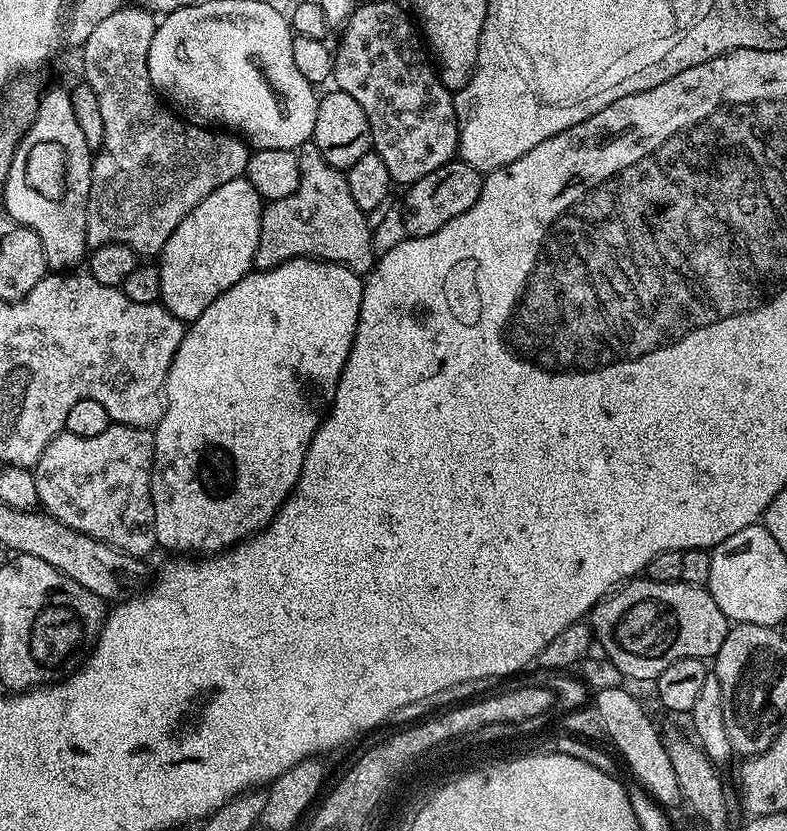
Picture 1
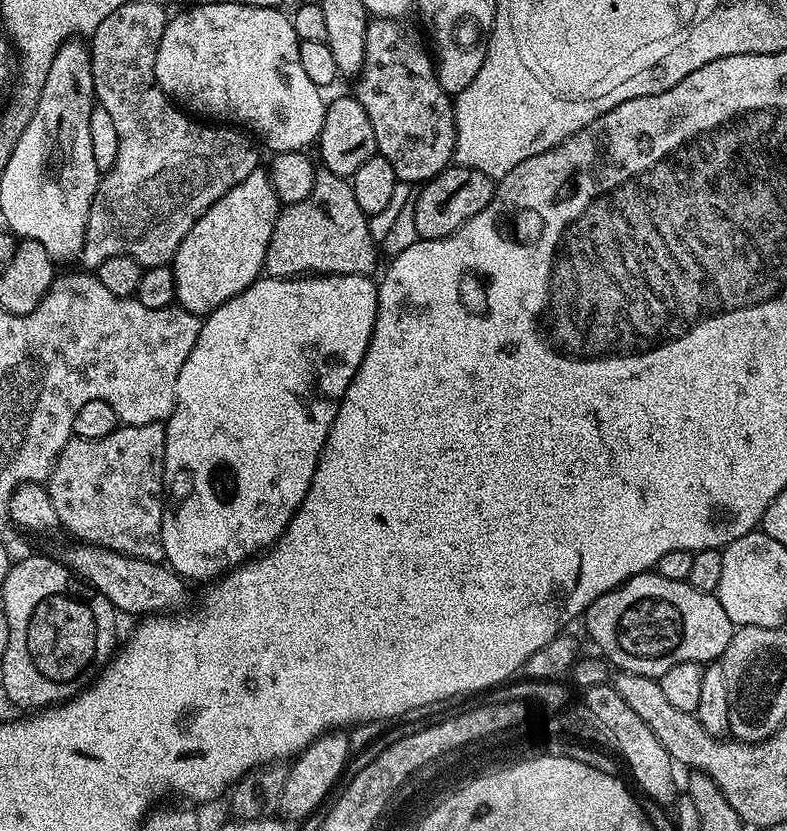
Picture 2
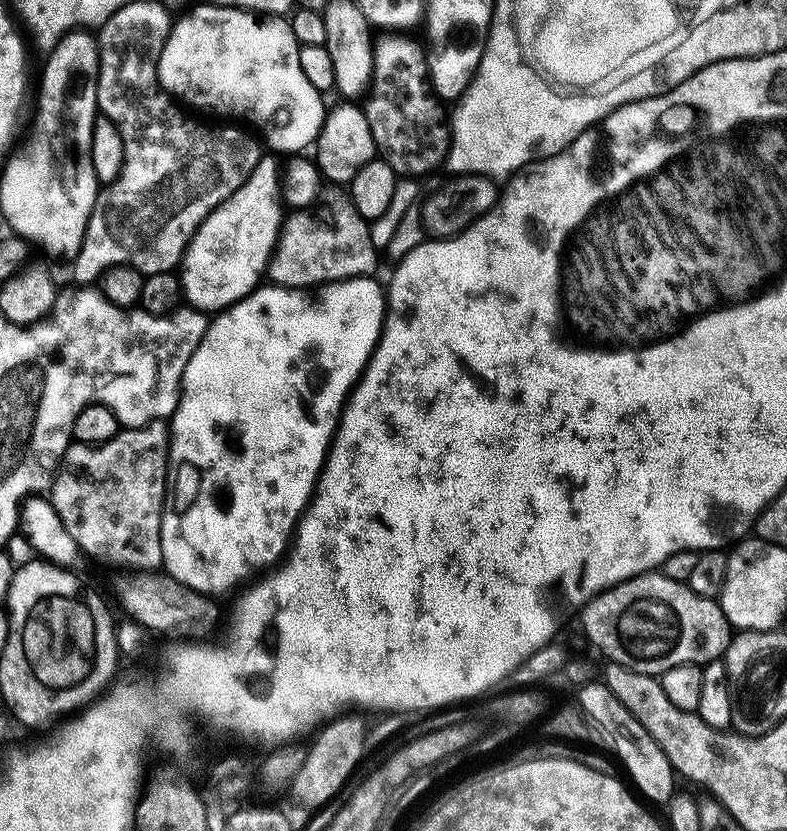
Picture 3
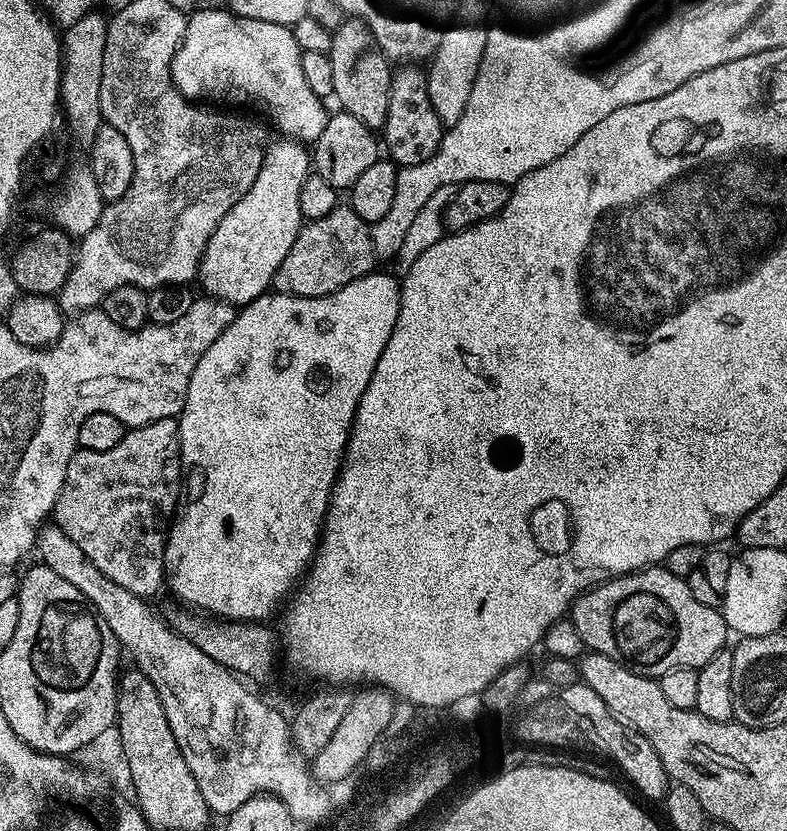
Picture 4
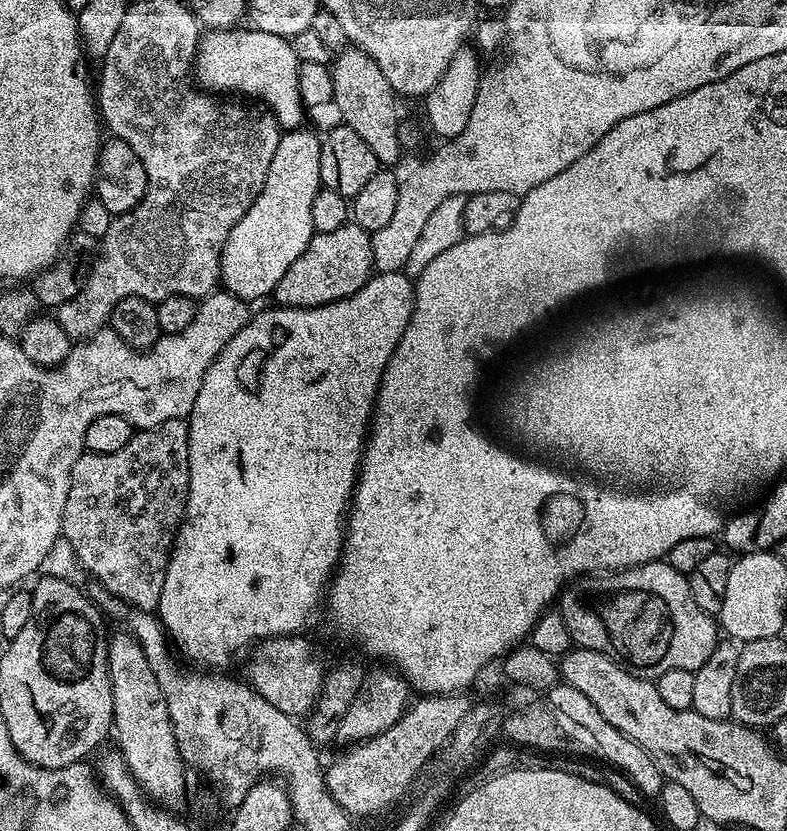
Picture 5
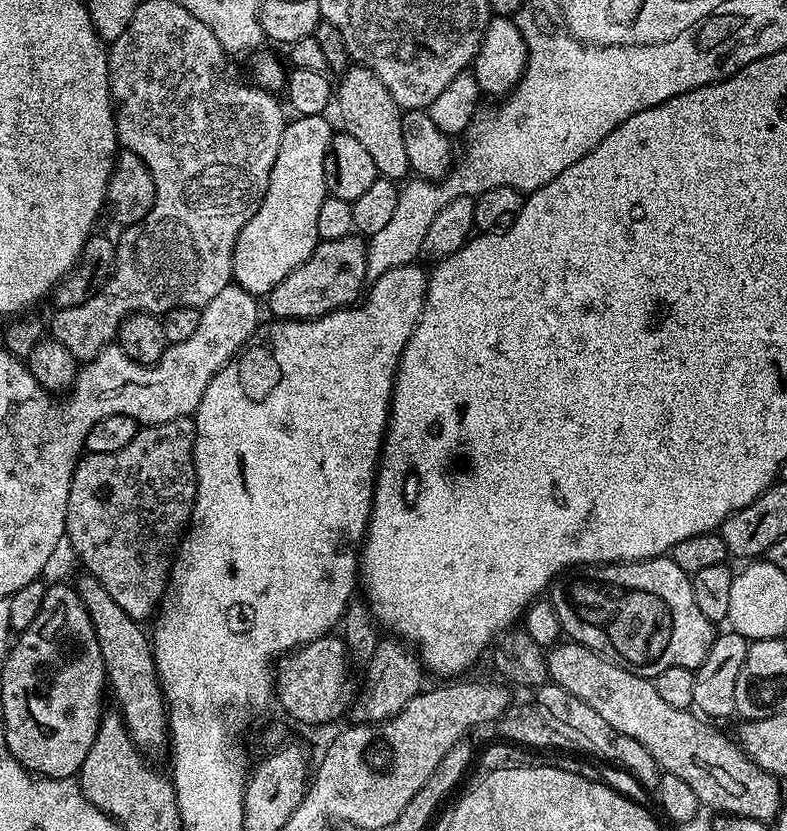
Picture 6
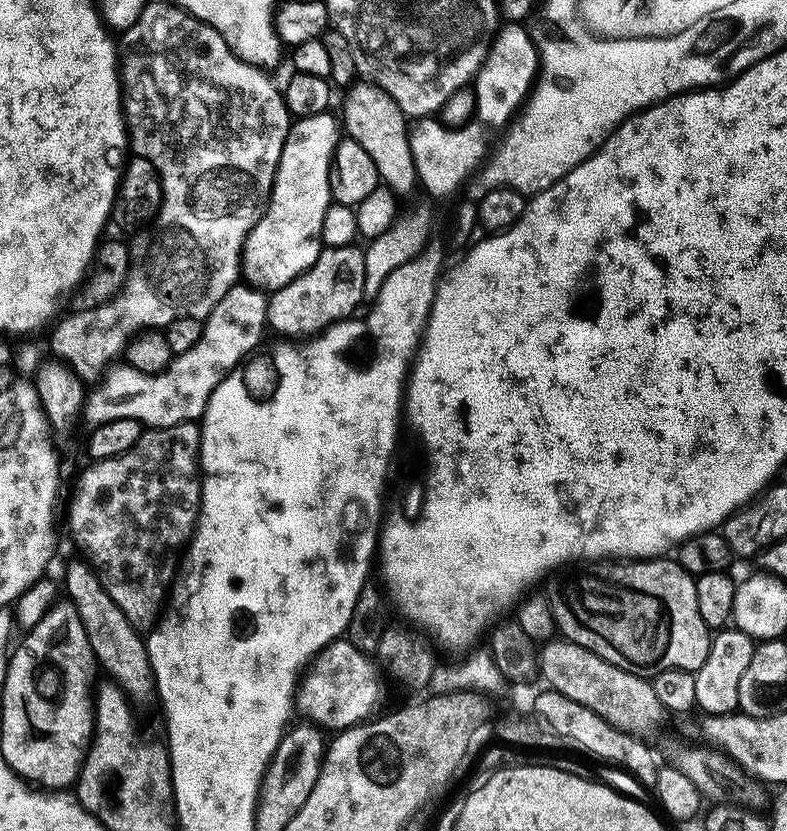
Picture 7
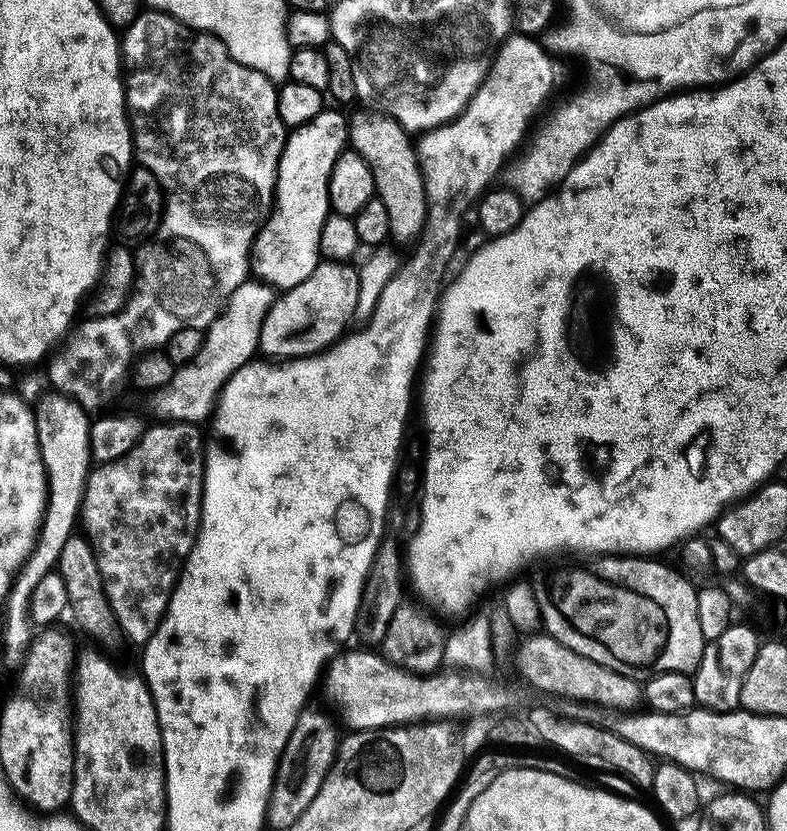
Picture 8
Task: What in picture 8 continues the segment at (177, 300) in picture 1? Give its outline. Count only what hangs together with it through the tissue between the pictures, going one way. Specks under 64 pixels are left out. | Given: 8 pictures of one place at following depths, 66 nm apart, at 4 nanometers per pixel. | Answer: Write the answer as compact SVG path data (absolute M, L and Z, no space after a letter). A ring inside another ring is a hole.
M325 110L300 128L293 128L287 133L287 140L281 152L280 165L276 168L276 187L274 207L270 215L260 225L255 243L250 251L250 268L263 283L272 285L276 290L287 290L306 282L310 274L321 263L320 239L322 226L330 214L328 203L328 183L334 170L334 162L345 151L348 139L349 121L340 112Z

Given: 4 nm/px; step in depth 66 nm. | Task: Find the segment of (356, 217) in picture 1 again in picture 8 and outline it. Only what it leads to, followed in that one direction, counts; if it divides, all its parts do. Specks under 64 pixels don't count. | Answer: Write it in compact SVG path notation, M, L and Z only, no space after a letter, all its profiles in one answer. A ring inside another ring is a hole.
M324 260L317 264L310 278L306 278L306 282L298 282L298 286L281 291L273 299L270 310L262 322L259 351L265 352L268 355L265 357L268 358L314 356L341 339L346 329L353 323L355 306L358 304L359 274L355 267L351 268L352 266L343 260Z

